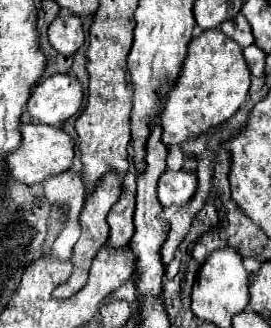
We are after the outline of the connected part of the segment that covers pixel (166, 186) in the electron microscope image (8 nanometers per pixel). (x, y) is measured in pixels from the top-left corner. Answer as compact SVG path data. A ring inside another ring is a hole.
M163 172L157 186L157 198L163 208L181 206L191 200L197 190L197 176L193 172Z

